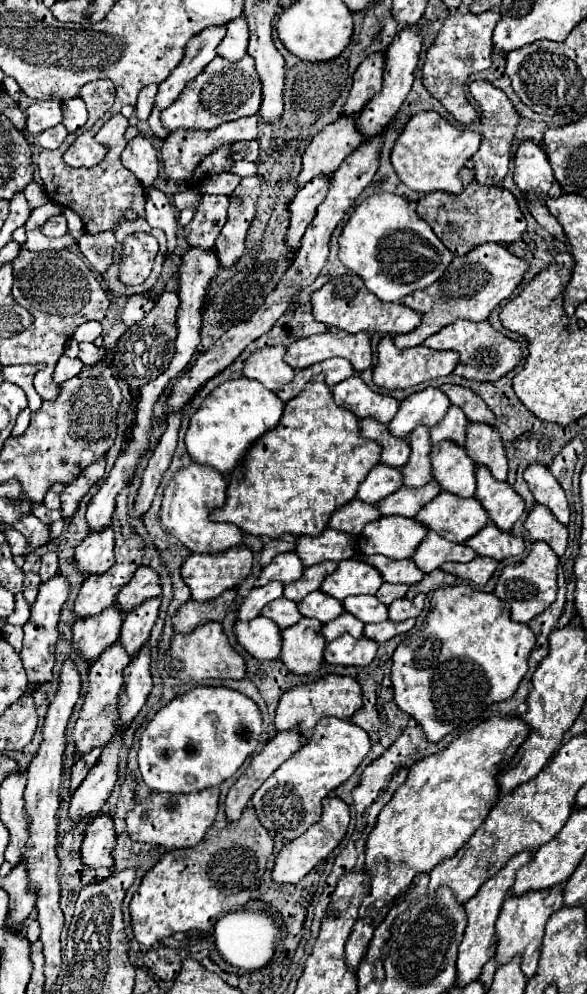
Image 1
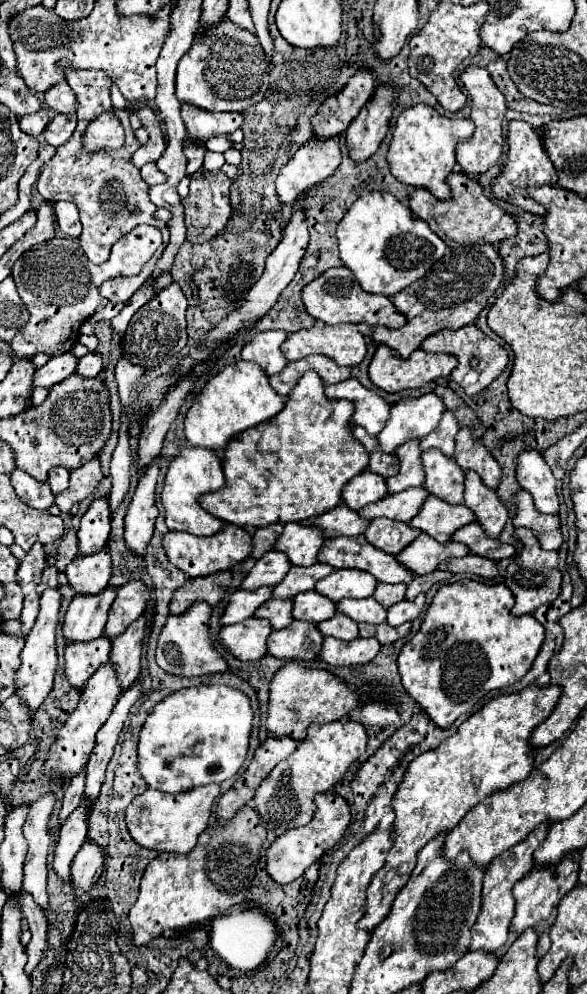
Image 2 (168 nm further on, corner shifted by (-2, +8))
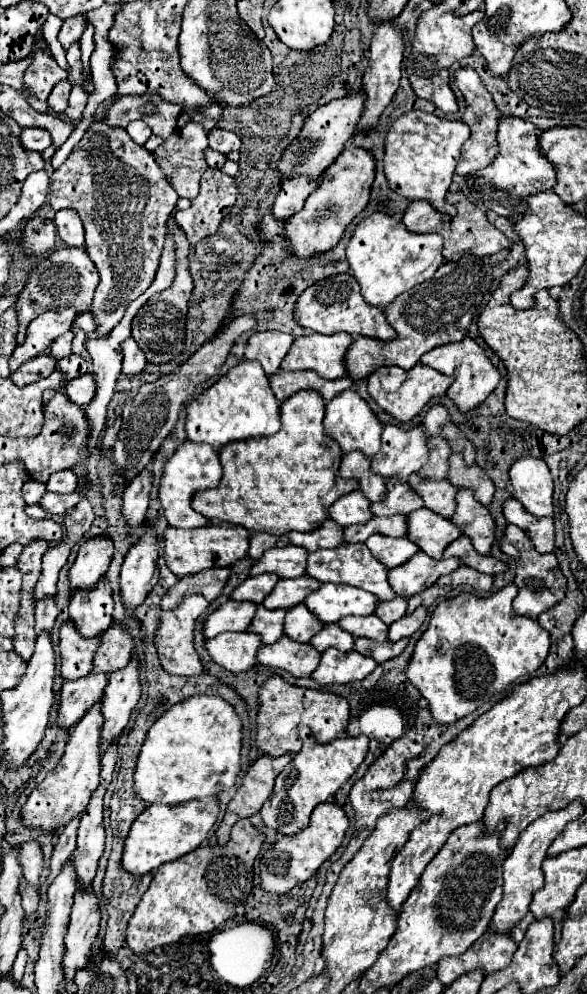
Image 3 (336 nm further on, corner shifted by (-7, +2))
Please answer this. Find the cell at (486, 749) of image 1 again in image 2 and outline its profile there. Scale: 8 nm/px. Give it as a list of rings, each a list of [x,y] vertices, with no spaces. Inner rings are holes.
[[[534,683],[518,693],[498,695],[470,715],[452,737],[410,763],[392,803],[396,813],[396,841],[388,851],[384,867],[372,877],[366,915],[358,923],[360,929],[372,931],[384,921],[394,897],[416,867],[418,851],[430,839],[442,831],[452,831],[482,797],[524,781],[530,775],[534,767],[534,747],[530,745],[532,731],[548,719],[560,695],[562,689],[558,689],[558,685],[540,687]]]

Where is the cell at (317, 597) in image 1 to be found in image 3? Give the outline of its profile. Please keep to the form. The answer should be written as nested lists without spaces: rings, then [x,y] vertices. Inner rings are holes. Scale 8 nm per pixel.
[[[299,603],[297,607],[291,607],[285,615],[285,635],[299,641],[309,643],[319,629],[323,629],[325,623],[315,619],[315,615],[307,609],[305,603]]]

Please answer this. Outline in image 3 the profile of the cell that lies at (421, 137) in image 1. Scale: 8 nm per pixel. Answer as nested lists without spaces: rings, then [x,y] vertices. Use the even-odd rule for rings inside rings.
[[[409,111],[395,119],[385,139],[385,175],[389,187],[395,189],[397,195],[407,199],[425,199],[435,205],[437,211],[445,215],[455,215],[455,205],[447,203],[445,195],[455,175],[455,167],[459,163],[461,145],[469,139],[469,125],[463,121],[447,121],[439,119],[433,113],[425,111]]]

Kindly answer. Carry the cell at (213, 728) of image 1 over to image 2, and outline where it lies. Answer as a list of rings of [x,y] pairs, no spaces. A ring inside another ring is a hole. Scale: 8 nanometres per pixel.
[[[200,685],[170,693],[146,717],[138,743],[138,773],[150,789],[164,793],[182,793],[208,783],[222,783],[234,777],[248,753],[248,737],[252,729],[252,707],[248,697],[226,685]]]

